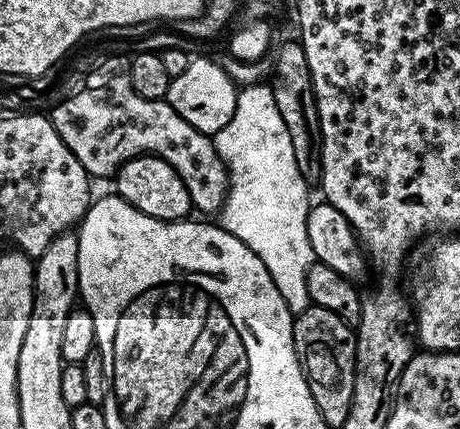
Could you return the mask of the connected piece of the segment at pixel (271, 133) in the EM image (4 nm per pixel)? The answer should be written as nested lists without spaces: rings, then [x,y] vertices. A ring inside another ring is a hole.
[[[269,84],[247,85],[239,88],[236,99],[236,111],[232,111],[232,119],[220,127],[220,131],[212,137],[214,149],[226,164],[226,173],[230,184],[226,187],[226,201],[220,210],[220,224],[227,229],[240,243],[244,243],[257,255],[260,263],[268,267],[268,275],[272,275],[272,283],[276,283],[276,291],[284,295],[284,303],[288,303],[291,314],[304,312],[312,304],[308,295],[308,267],[316,260],[312,251],[312,243],[308,243],[308,211],[312,204],[311,191],[304,176],[296,165],[291,136],[279,108],[276,107],[275,96]]]

